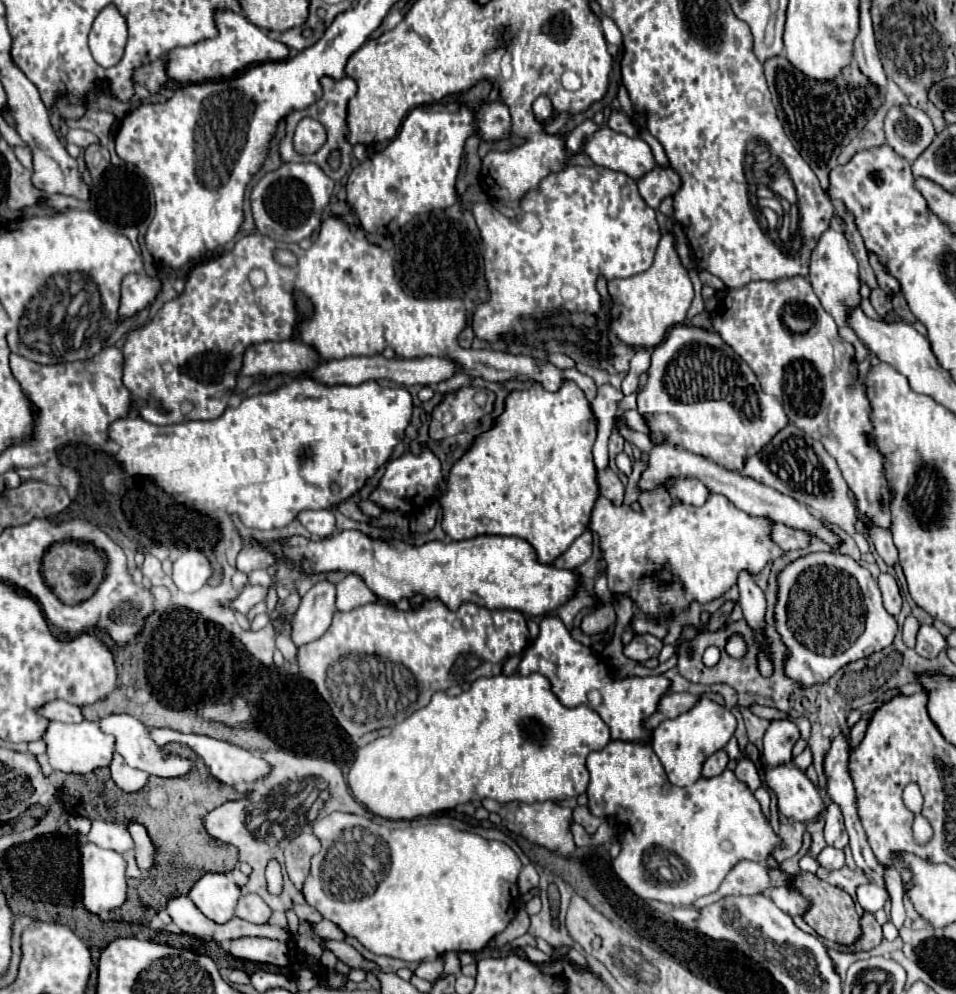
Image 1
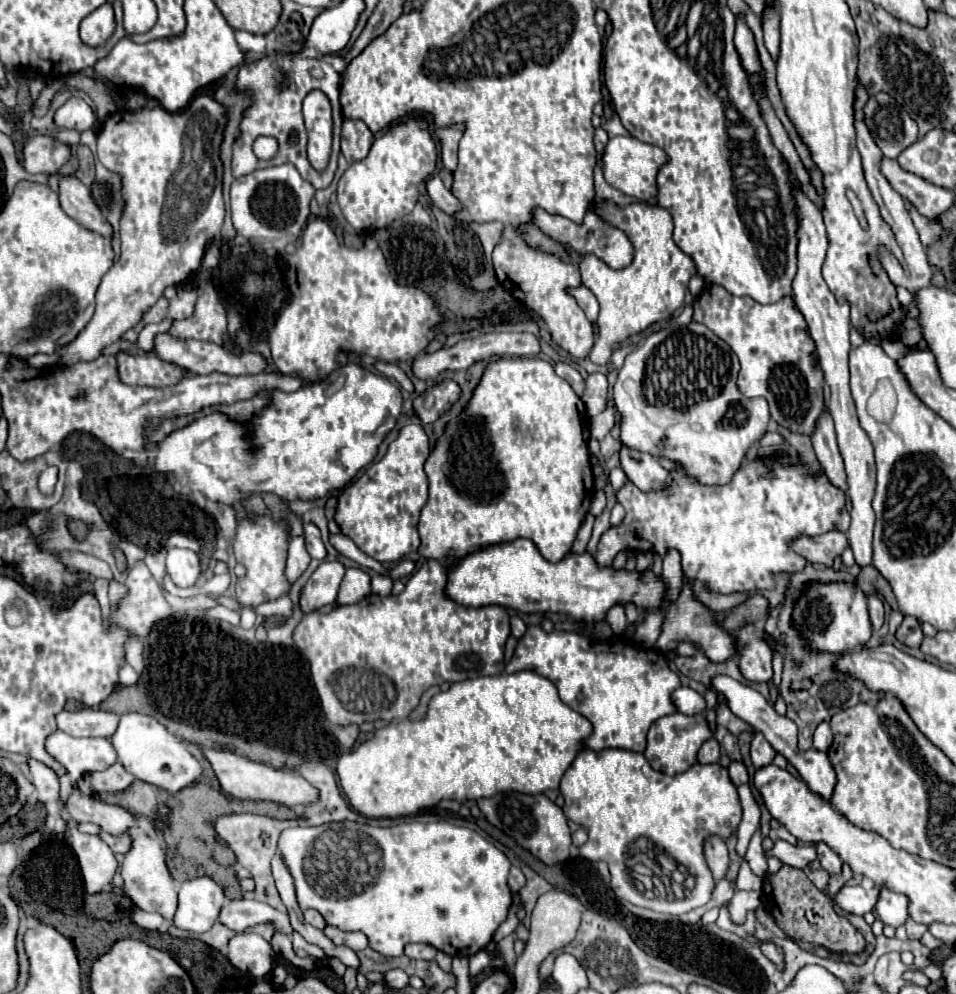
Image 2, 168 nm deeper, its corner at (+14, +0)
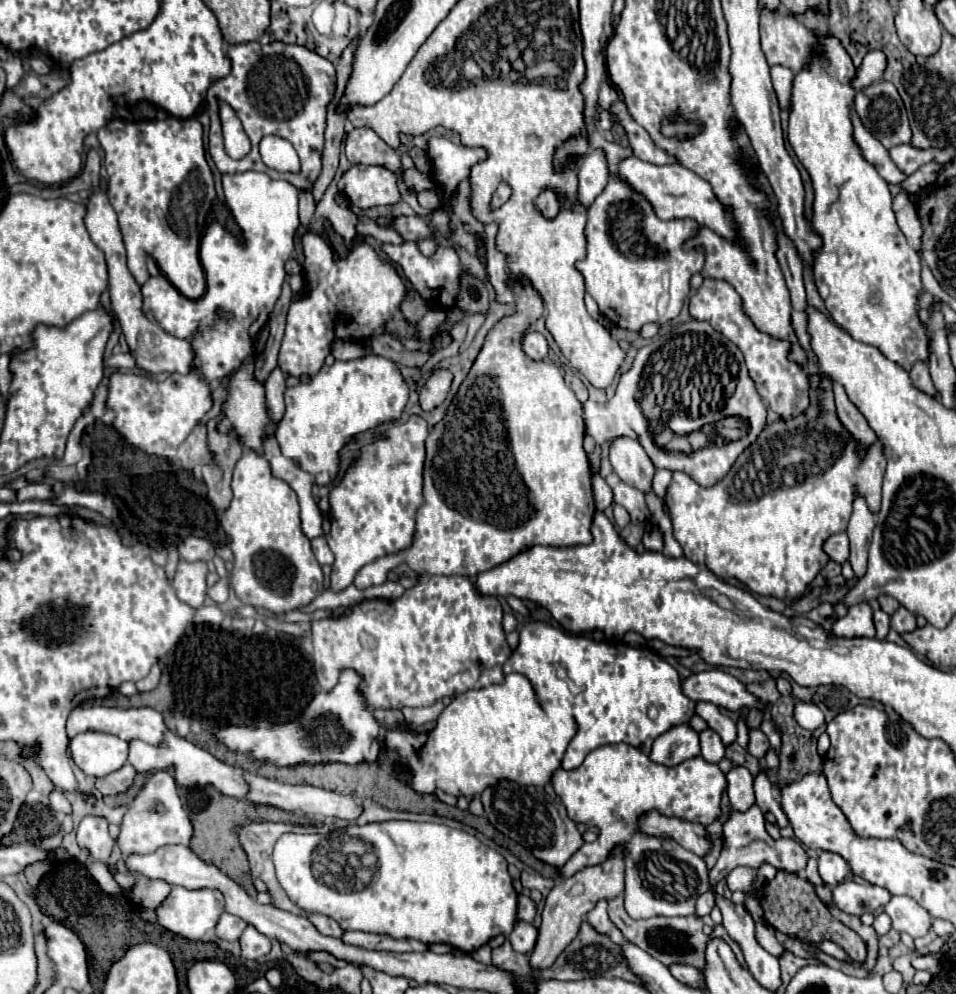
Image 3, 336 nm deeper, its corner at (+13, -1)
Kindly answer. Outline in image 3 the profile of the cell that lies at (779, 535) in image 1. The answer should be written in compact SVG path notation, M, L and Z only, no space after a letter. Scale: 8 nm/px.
M837 533L831 535L825 543L823 543L823 551L827 553L827 557L835 563L843 563L849 559L849 539L845 533Z

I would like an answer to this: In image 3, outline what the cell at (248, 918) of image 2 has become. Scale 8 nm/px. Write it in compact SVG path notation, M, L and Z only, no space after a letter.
M223 913L219 923L217 923L217 937L225 939L225 941L235 941L241 937L241 933L245 931L247 923L231 913Z

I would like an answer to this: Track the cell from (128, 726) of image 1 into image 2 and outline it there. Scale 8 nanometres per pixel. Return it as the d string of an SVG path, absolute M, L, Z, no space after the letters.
M124 714L120 718L118 730L110 736L110 742L114 744L122 766L138 780L144 780L148 784L166 788L170 792L178 792L198 784L198 780L202 778L202 764L190 754L186 744L178 736L170 734L166 726L162 726L152 716Z

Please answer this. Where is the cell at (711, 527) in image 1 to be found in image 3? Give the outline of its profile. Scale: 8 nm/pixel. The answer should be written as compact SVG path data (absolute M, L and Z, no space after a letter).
M827 411L825 415L819 417L811 417L809 415L799 415L797 419L789 419L789 421L777 421L773 425L767 425L765 431L757 437L755 443L751 443L735 461L733 469L729 471L729 475L725 479L721 479L717 485L713 487L701 487L697 485L693 479L689 479L685 473L675 471L671 485L667 487L665 493L665 503L667 509L671 513L671 523L673 523L673 535L679 541L679 545L685 551L685 557L693 563L703 563L711 573L715 573L719 579L727 579L733 577L737 581L741 581L743 585L749 587L749 591L759 593L759 595L771 595L777 599L793 599L797 595L801 595L807 585L815 579L815 575L819 573L819 569L829 561L827 555L823 553L823 541L833 535L833 533L841 533L845 531L849 517L851 517L851 501L855 491L861 491L861 495L865 495L869 509L875 513L877 507L881 505L881 481L883 481L883 471L885 471L885 457L881 451L881 443L875 443L873 447L869 447L869 455L857 455L857 443L853 443L853 439L849 439L849 433L841 427L839 419L835 413Z

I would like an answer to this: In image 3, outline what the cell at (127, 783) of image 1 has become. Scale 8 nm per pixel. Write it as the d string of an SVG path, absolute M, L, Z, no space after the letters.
M125 763L121 769L105 775L105 777L99 777L95 781L95 787L103 793L103 795L119 795L123 791L127 791L135 779L137 771L133 769L131 763Z

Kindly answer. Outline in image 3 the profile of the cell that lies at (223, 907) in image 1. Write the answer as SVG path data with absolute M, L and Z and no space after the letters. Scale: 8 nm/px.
M173 887L169 899L165 899L165 903L155 911L157 923L171 933L197 941L217 925L217 919L223 913L223 903L225 903L223 895L217 889L195 889L193 891L193 889L185 889L185 887Z

